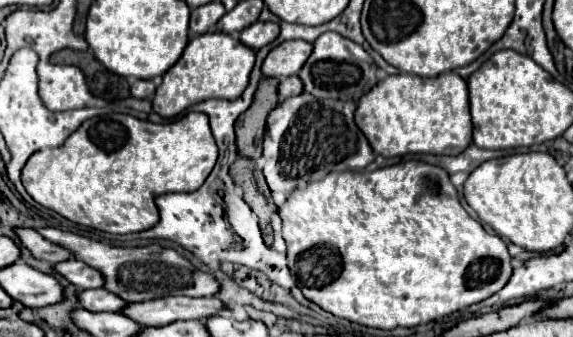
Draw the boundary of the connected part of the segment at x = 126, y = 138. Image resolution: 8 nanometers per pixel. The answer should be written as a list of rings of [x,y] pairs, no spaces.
[[[188,112],[168,124],[152,124],[128,114],[104,114],[86,120],[62,146],[38,150],[24,170],[22,184],[26,192],[42,206],[60,216],[110,234],[130,234],[152,228],[160,214],[154,198],[166,192],[194,192],[212,172],[218,158],[218,146],[210,130],[210,122],[202,112]]]

